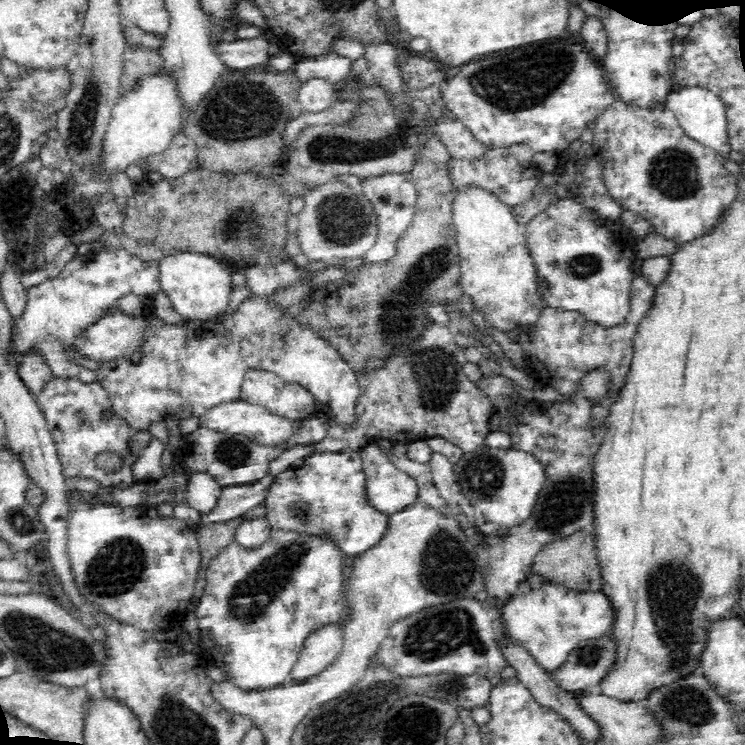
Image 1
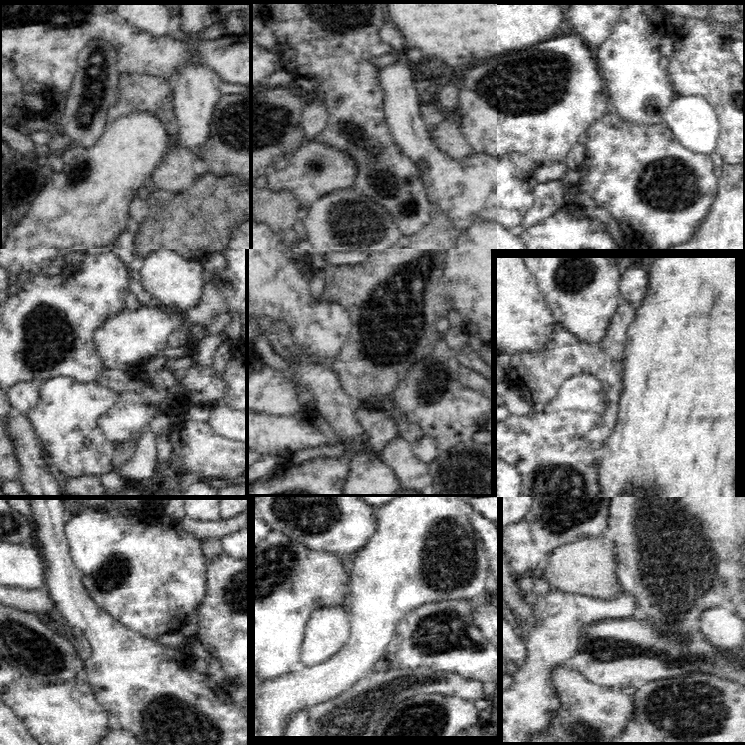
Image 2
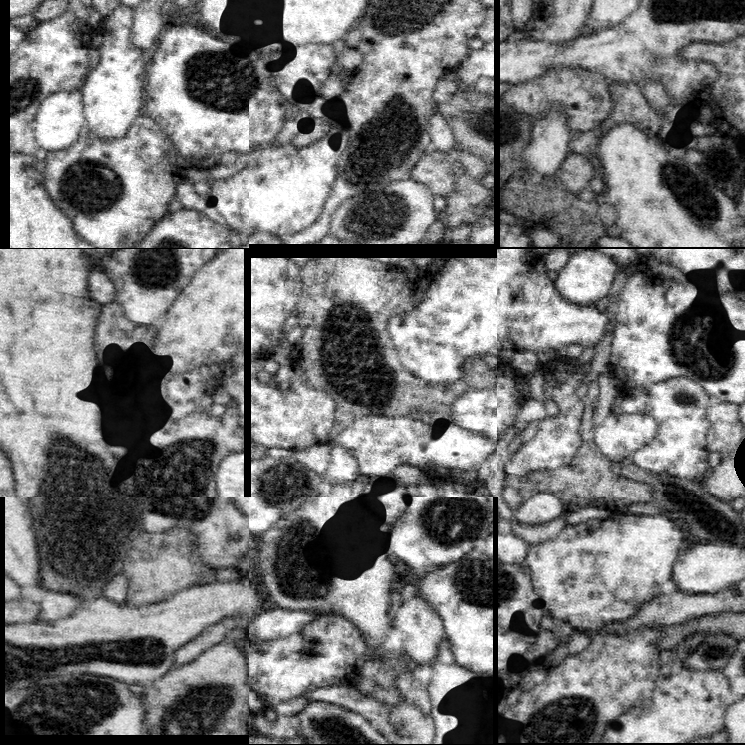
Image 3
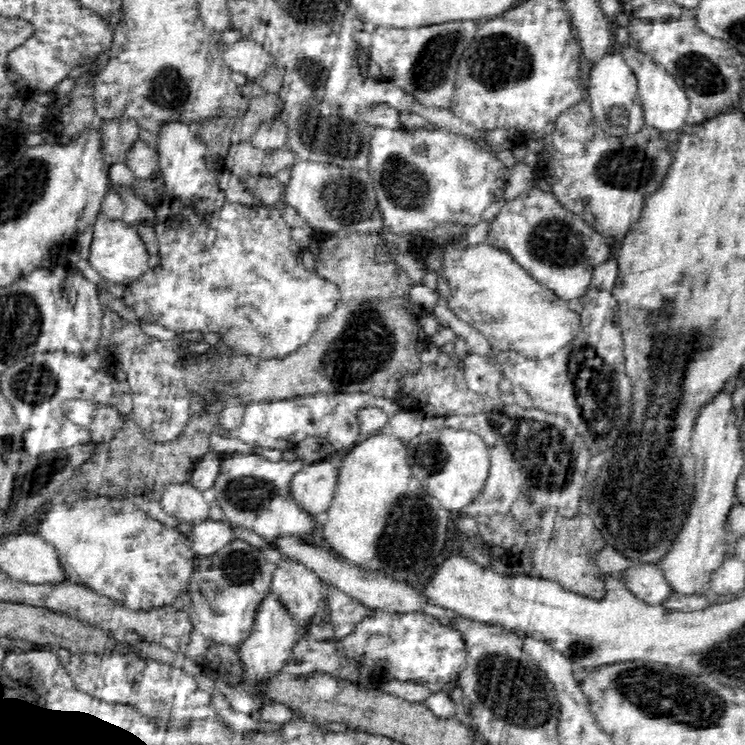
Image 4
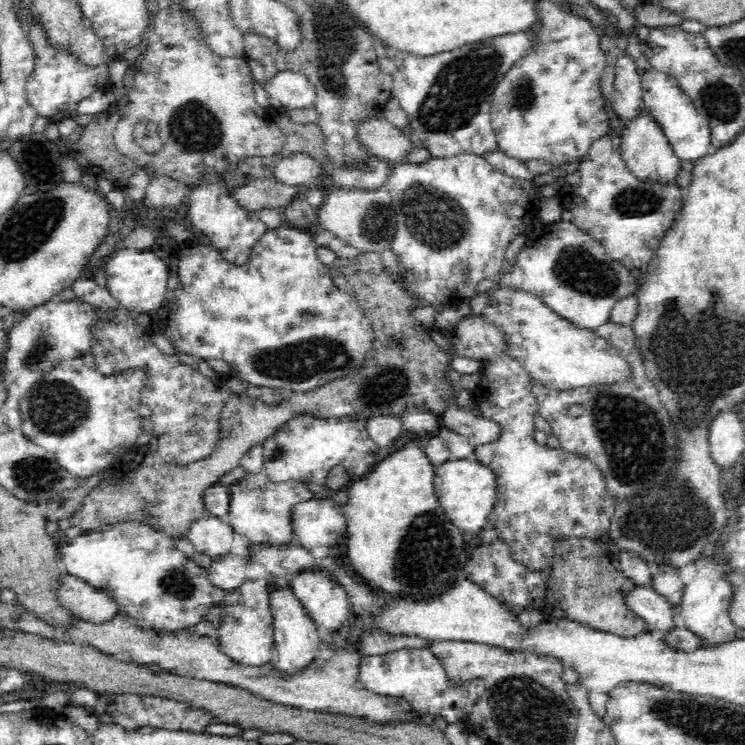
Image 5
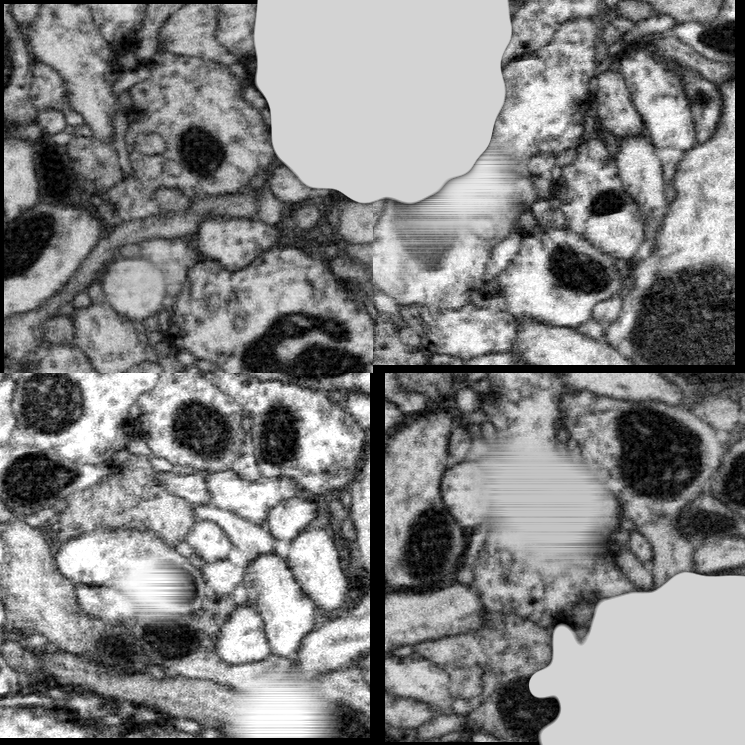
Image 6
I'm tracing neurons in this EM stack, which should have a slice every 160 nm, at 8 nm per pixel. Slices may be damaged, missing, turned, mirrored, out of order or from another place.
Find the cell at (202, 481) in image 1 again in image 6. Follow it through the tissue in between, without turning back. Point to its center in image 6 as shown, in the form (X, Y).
(206, 539)

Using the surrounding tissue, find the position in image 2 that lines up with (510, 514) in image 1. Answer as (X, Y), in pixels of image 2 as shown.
(516, 510)

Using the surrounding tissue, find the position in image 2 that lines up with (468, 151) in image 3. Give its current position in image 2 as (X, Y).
(278, 160)

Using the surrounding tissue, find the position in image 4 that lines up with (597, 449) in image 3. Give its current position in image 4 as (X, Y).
(122, 427)

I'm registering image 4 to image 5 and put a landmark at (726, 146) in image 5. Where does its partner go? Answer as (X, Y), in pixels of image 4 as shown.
(699, 120)

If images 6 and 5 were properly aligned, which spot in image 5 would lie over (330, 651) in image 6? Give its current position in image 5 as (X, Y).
(333, 658)

